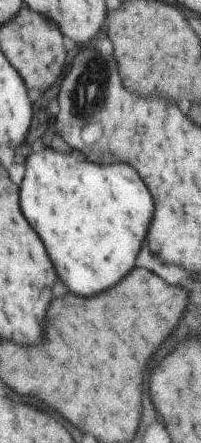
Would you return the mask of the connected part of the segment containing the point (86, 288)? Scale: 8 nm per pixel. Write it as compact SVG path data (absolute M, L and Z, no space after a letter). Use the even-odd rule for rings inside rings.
M45 149L41 153L35 153L29 163L27 163L27 179L23 183L23 213L27 213L27 219L31 221L31 225L35 225L35 229L39 229L39 235L43 237L43 241L47 241L47 247L51 249L51 257L55 261L55 265L59 265L59 275L65 281L65 285L83 297L95 297L101 295L113 287L117 287L135 267L137 267L137 259L143 251L143 245L147 241L147 231L153 219L153 199L151 193L147 191L147 183L143 181L143 177L139 175L139 171L133 165L95 165L87 159L79 159L77 155L61 155L53 149Z

